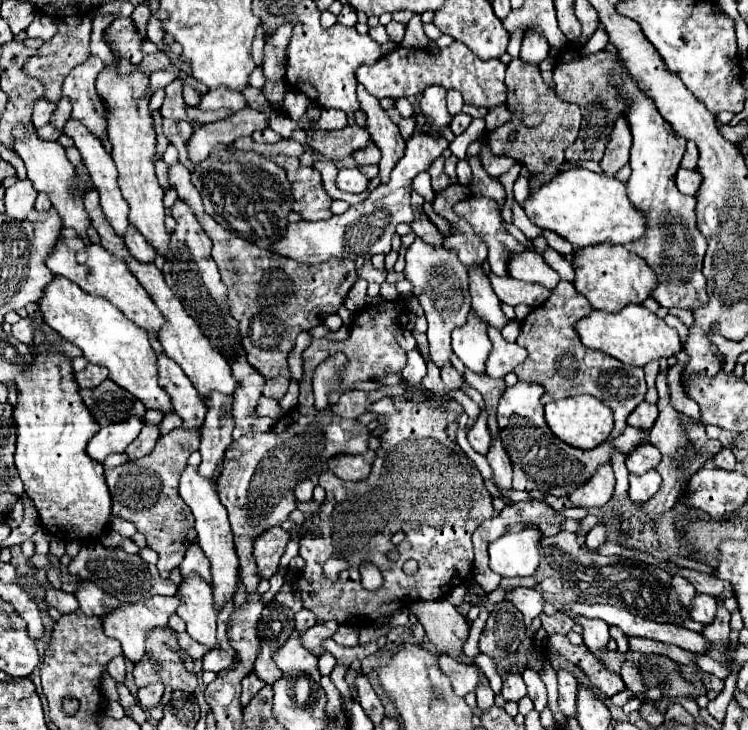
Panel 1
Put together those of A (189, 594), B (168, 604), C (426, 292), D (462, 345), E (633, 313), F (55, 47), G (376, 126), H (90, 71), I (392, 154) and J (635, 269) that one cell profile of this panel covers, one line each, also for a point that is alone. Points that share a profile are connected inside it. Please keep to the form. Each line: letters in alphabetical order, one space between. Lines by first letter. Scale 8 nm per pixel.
A
B
C
D
E
F
G I
H
J

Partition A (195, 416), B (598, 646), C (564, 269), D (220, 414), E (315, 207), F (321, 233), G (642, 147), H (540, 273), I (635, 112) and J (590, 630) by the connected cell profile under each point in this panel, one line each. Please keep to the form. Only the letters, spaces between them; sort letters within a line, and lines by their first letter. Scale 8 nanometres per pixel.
A
B J
C
D
E
F
G I
H

